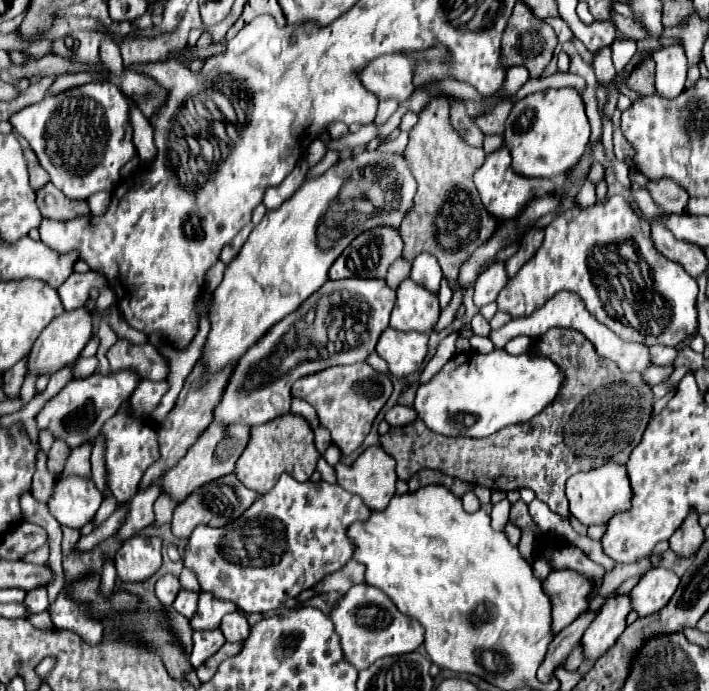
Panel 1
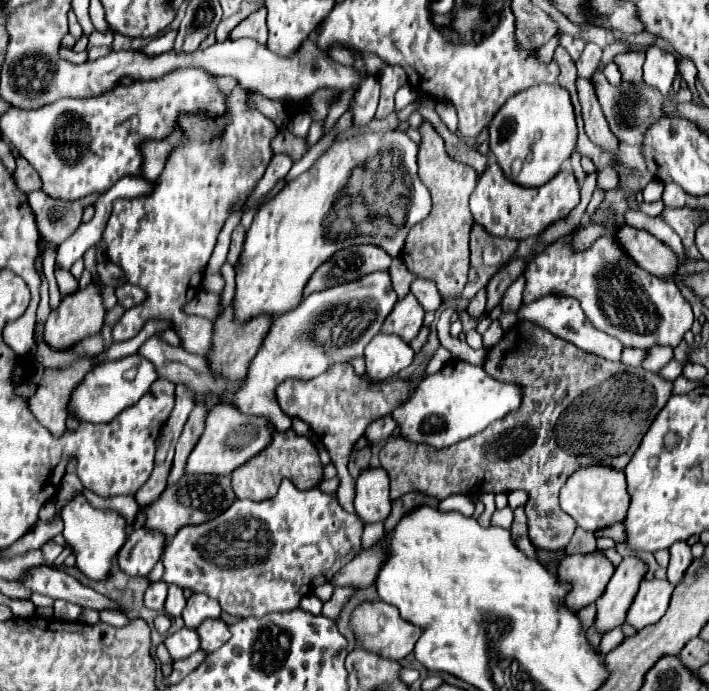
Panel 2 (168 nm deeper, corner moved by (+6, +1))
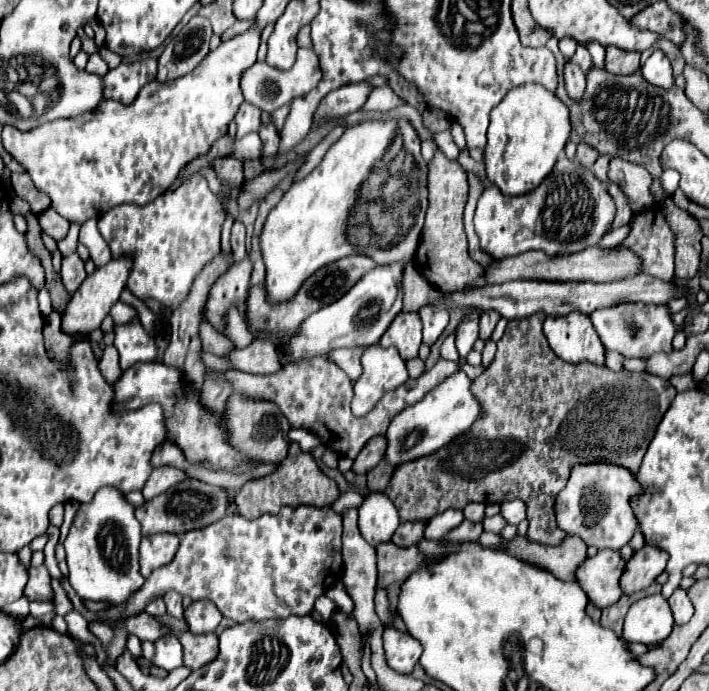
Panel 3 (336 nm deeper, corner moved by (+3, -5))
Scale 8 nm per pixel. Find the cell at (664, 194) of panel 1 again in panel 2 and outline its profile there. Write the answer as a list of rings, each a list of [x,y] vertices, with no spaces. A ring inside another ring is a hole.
[[[578,78],[576,86],[578,86],[578,98],[582,104],[582,116],[584,116],[584,126],[586,126],[588,138],[606,152],[612,152],[612,154],[618,152],[620,142],[612,134],[606,118],[602,116],[602,110],[600,110],[600,104],[598,104],[598,98],[592,90],[590,80]]]

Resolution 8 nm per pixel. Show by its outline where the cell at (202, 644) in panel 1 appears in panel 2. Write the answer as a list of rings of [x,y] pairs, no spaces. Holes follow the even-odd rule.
[[[182,628],[182,630],[174,632],[172,636],[166,638],[164,644],[166,644],[166,648],[174,660],[184,660],[186,656],[194,654],[200,648],[198,632],[190,630],[190,628]]]

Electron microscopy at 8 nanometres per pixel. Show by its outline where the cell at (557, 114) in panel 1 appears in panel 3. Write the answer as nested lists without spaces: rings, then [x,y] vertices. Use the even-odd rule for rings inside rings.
[[[533,84],[513,88],[491,112],[483,158],[487,180],[505,196],[527,194],[529,190],[537,188],[553,170],[569,136],[569,110],[553,92]]]

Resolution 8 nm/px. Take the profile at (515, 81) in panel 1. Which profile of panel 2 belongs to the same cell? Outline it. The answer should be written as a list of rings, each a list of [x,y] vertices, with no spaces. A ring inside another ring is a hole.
[[[554,36],[554,40],[550,40],[548,44],[544,44],[540,50],[538,50],[538,60],[542,60],[544,64],[548,64],[554,56],[554,50],[558,46],[558,36]]]

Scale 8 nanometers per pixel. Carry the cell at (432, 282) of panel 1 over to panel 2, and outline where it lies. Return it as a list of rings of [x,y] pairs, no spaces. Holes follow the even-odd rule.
[[[416,278],[412,282],[412,294],[418,298],[418,302],[424,306],[426,312],[430,310],[438,310],[440,304],[442,304],[442,298],[438,294],[438,288],[436,288],[436,282],[434,280],[428,280],[428,278]]]

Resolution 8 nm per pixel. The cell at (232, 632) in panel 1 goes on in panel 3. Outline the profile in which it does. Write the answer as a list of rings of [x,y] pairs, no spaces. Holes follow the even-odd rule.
[[[185,632],[179,636],[181,646],[183,646],[183,666],[197,670],[205,664],[209,664],[219,650],[219,640],[217,634],[191,634]]]

